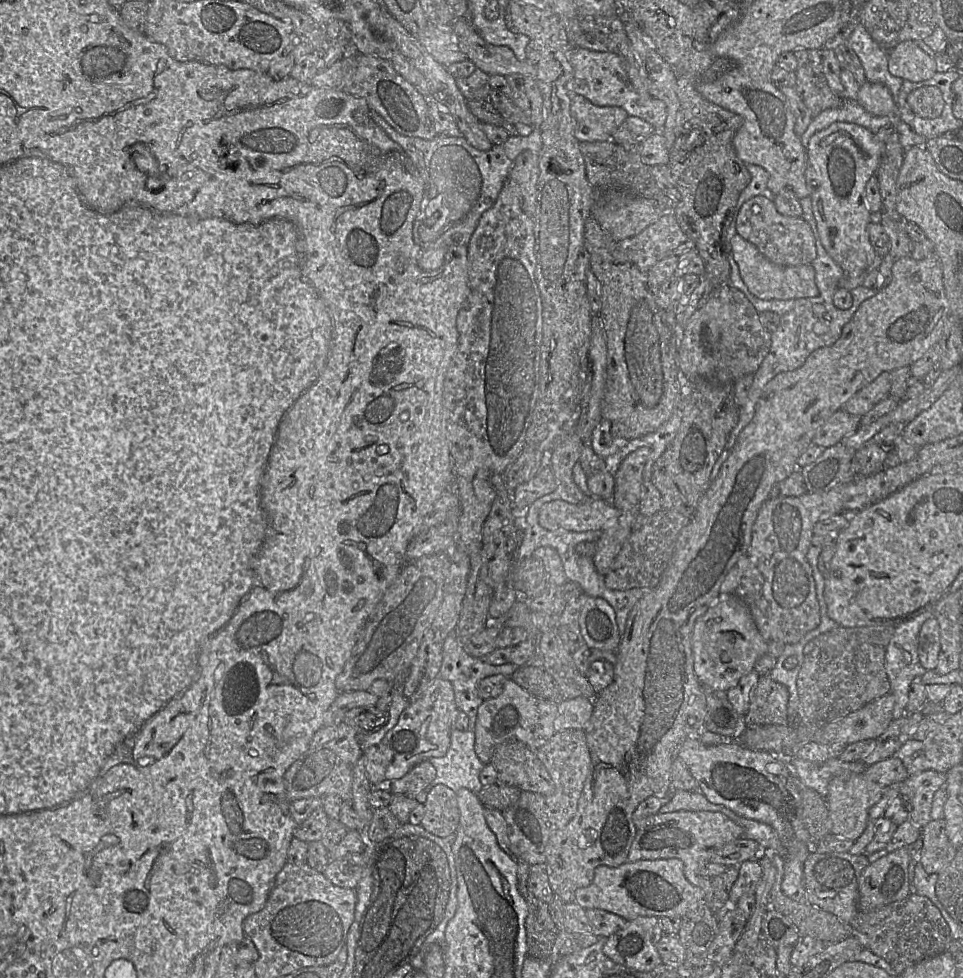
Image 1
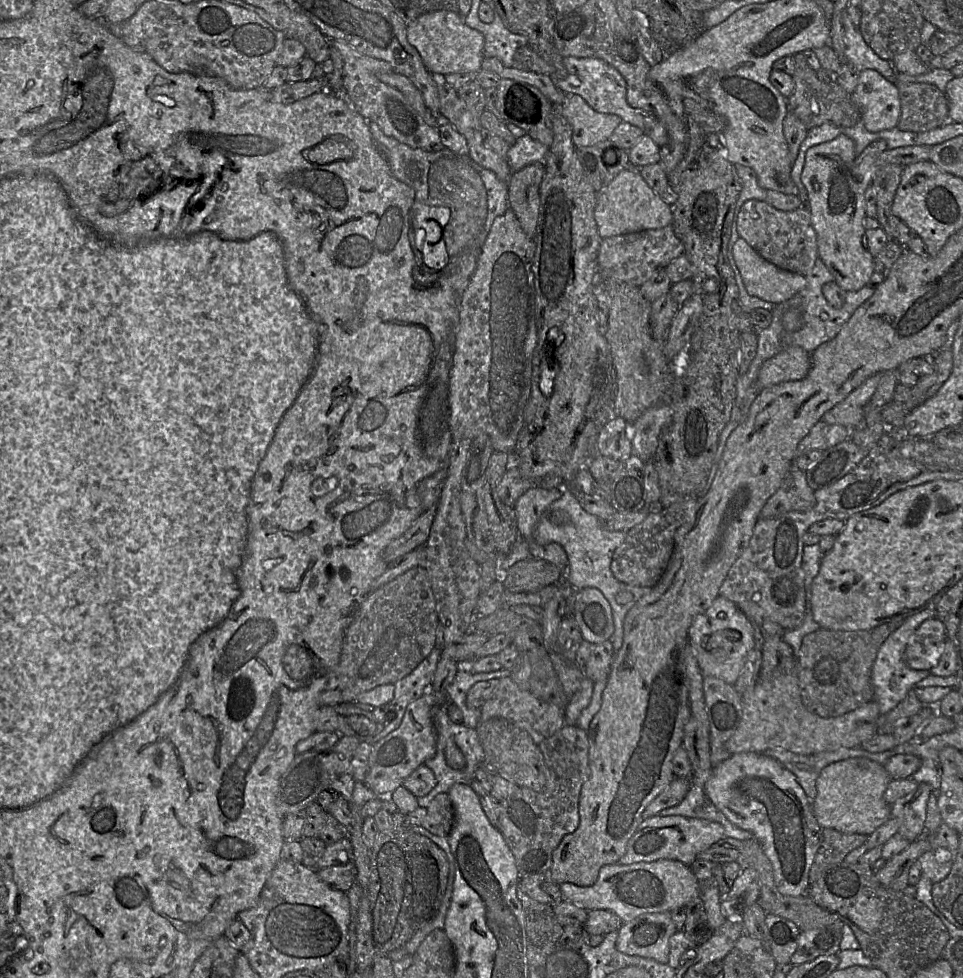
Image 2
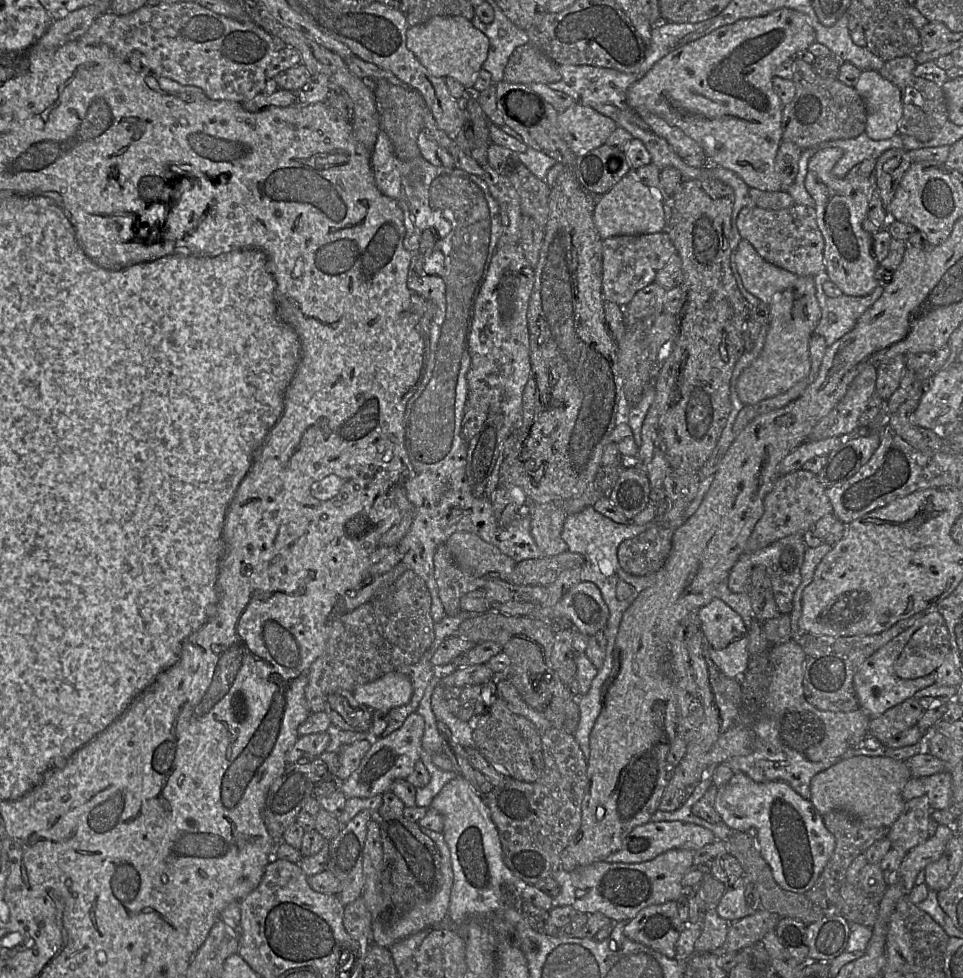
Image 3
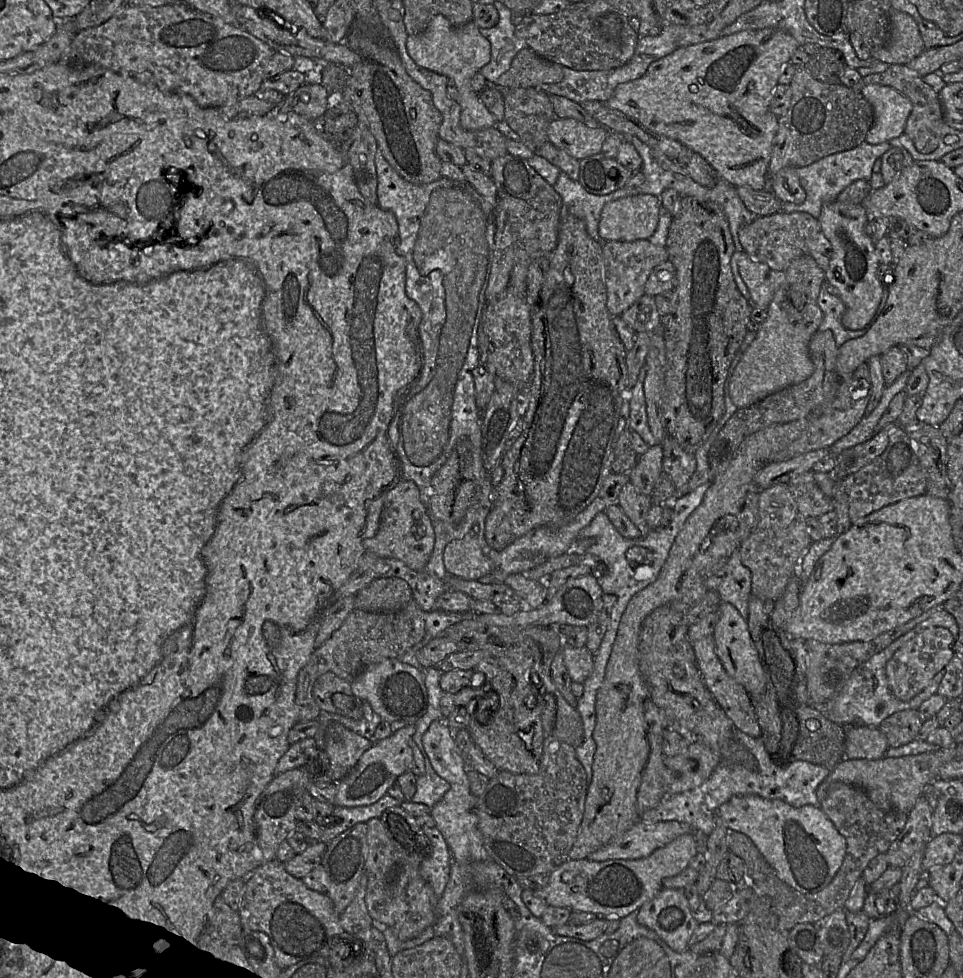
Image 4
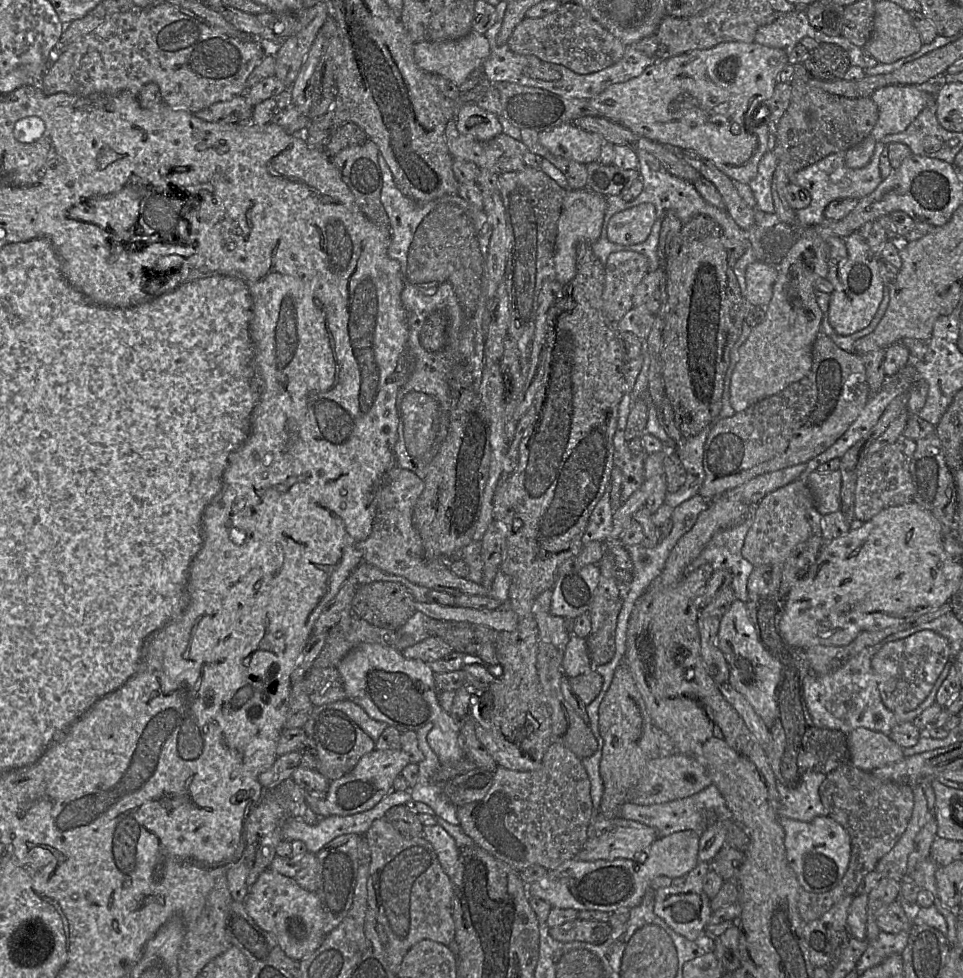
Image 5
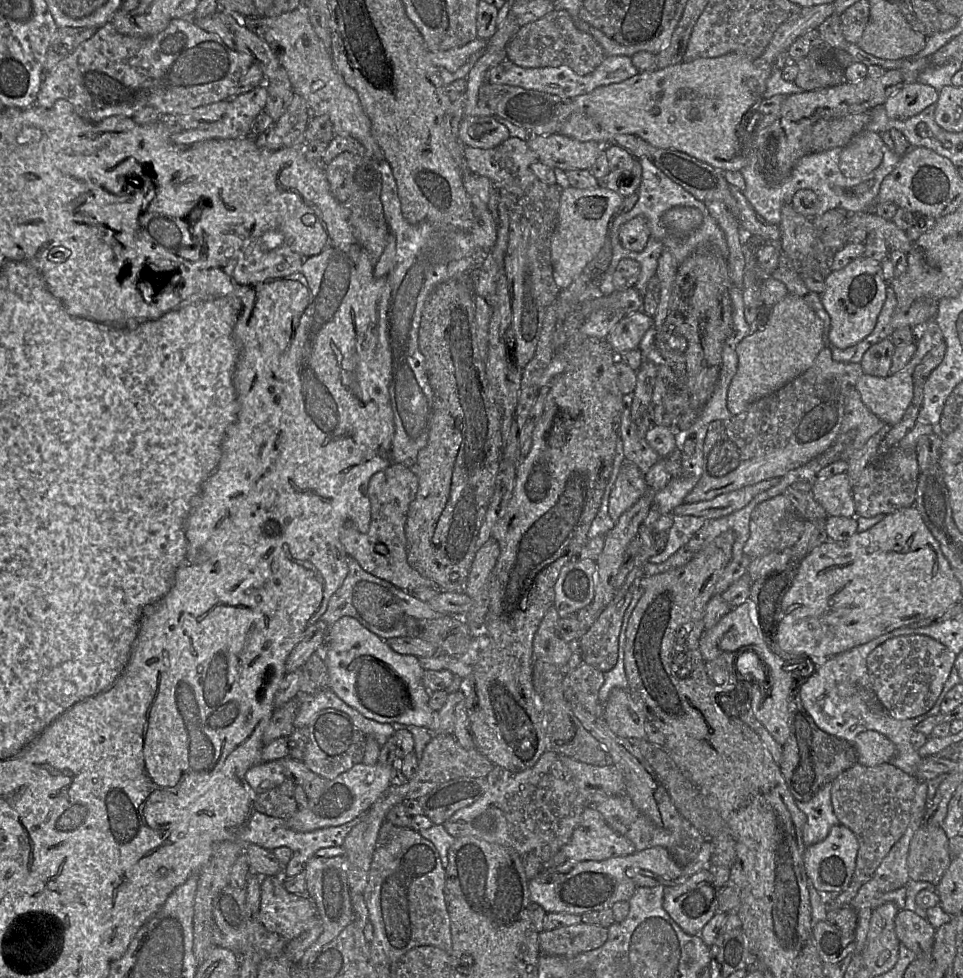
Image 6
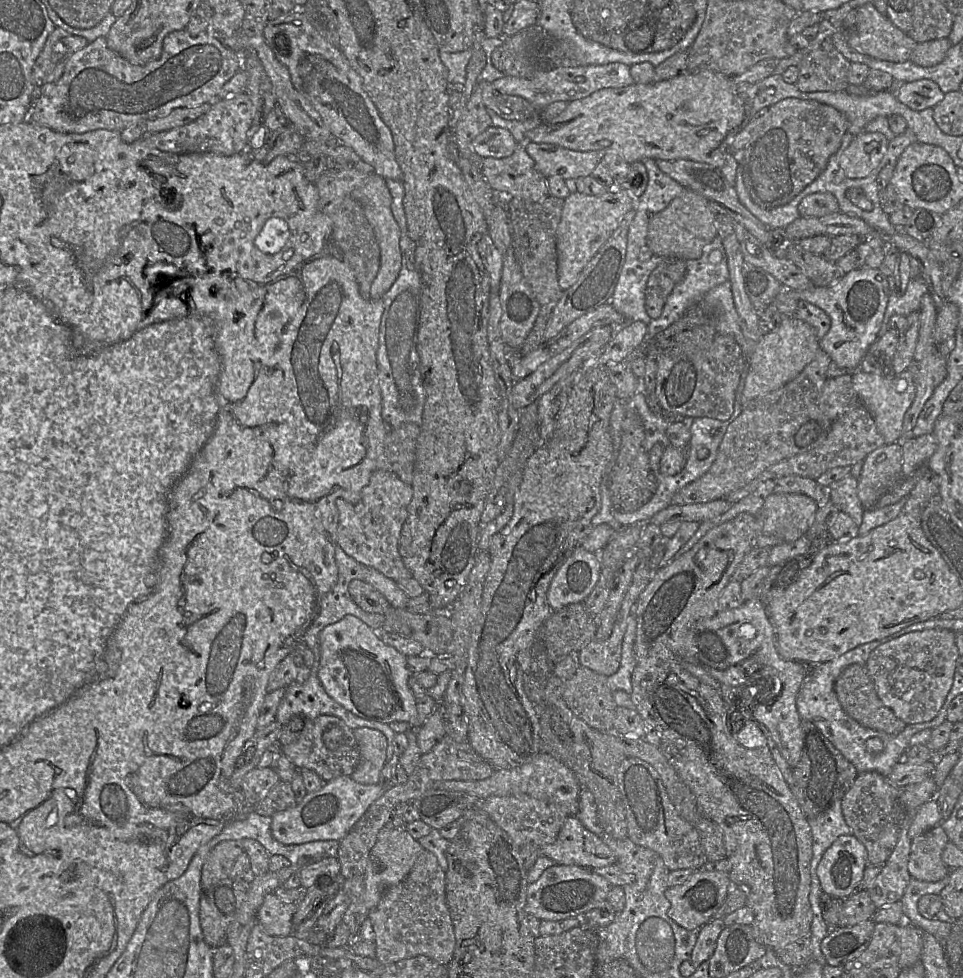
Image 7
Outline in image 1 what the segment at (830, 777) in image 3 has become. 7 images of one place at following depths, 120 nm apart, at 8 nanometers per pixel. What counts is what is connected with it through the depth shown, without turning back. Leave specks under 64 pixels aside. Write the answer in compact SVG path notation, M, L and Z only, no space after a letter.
M863 772L833 778L825 798L831 821L830 833L846 840L857 840L866 829L870 808L881 799L883 791L882 786L869 780Z

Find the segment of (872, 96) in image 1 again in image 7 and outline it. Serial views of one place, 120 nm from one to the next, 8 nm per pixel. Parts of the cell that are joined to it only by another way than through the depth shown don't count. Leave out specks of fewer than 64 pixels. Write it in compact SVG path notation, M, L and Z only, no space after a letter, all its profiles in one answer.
M921 79L913 82L895 83L897 99L915 111L933 108L944 97L943 93L932 80Z

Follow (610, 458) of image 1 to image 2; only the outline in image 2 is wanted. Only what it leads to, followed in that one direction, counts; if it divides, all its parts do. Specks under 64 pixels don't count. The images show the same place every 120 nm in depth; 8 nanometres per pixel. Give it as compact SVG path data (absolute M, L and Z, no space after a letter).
M620 417L607 422L596 437L596 453L618 461L630 456L634 452L627 431L628 423Z

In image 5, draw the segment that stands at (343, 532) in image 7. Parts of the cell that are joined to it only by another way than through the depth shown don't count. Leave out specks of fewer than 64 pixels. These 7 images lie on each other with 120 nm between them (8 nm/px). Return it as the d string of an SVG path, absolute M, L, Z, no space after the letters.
M396 466L380 487L376 498L376 515L370 536L356 543L363 562L371 564L385 573L401 576L429 590L449 593L454 597L469 594L490 596L490 589L458 576L449 568L444 557L429 560L425 557L421 537L413 524L413 510L424 490L424 481L412 471Z

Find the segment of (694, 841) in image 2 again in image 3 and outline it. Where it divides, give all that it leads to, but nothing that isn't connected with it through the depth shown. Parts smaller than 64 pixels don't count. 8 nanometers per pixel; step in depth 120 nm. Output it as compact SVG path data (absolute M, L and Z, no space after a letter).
M649 821L638 825L624 839L622 847L603 858L607 862L641 863L649 861L671 849L689 849L696 851L716 840L709 829L682 821Z

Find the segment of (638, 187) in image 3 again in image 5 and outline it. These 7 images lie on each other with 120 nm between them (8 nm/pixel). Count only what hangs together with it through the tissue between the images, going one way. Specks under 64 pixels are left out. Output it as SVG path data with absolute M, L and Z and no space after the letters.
M642 203L614 214L607 225L610 242L619 245L634 245L644 242L657 219L652 203Z

